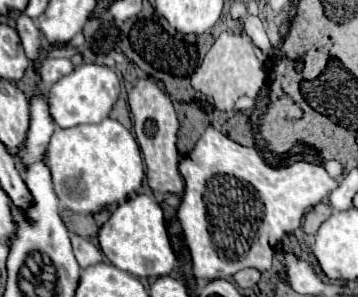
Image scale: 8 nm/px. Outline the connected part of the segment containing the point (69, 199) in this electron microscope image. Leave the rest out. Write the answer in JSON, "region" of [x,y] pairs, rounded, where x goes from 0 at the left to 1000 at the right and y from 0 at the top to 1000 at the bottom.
{"region":[[[291,401],[268,421],[156,434],[140,461],[134,562],[168,684],[212,717],[268,717],[279,697],[330,684],[391,636],[402,603],[391,495],[369,448],[318,401]]]}

